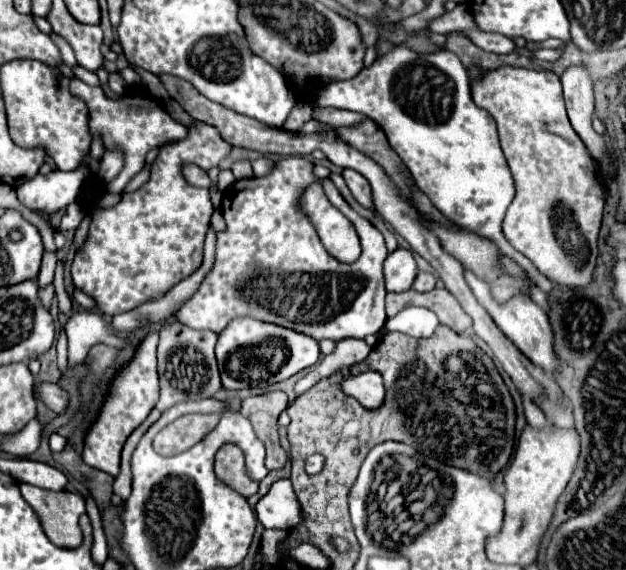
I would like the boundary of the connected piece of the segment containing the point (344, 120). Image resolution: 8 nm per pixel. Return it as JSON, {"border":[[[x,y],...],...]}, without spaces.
{"border":[[[317,107],[317,112],[314,112],[314,118],[337,129],[339,127],[351,127],[356,125],[366,117],[352,111],[339,110],[332,107]]]}

